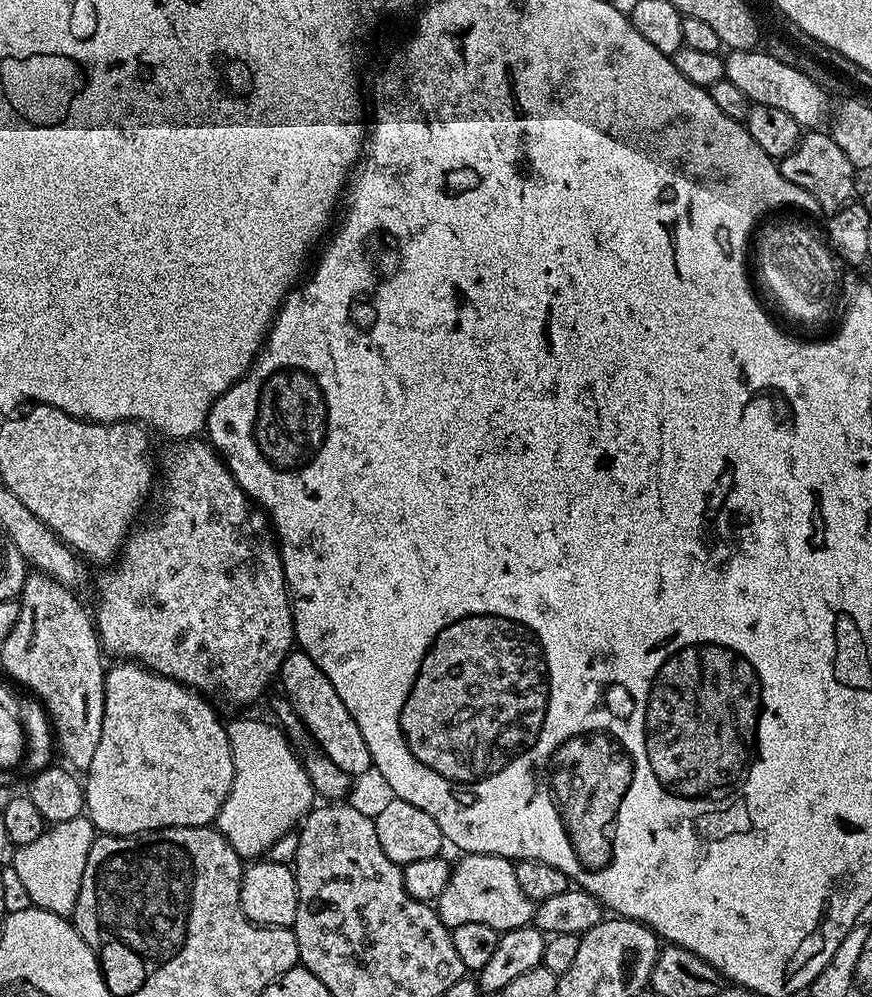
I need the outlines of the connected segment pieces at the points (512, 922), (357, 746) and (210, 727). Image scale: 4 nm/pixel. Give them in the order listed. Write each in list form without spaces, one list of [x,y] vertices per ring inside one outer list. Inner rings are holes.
[[[464,854],[459,857],[460,861],[455,861],[452,874],[446,884],[446,890],[434,902],[436,912],[442,918],[442,922],[447,928],[457,928],[466,922],[486,922],[486,926],[494,926],[501,934],[514,930],[515,928],[527,928],[534,920],[534,901],[526,898],[522,894],[521,887],[518,886],[518,874],[513,861],[501,856],[491,856],[490,854]]]
[[[299,650],[292,651],[282,662],[278,684],[284,687],[282,696],[290,701],[317,747],[329,756],[334,765],[351,778],[358,777],[373,767],[370,746],[366,746],[366,738],[362,738],[358,722],[354,722],[342,698],[338,698],[338,690],[330,686],[330,678],[326,678],[326,674],[322,674],[322,670],[314,666],[311,658]]]
[[[116,662],[104,678],[102,738],[94,762],[86,770],[86,815],[97,833],[137,836],[159,828],[203,828],[215,821],[234,782],[232,748],[226,742],[226,724],[216,717],[201,693],[167,680],[135,662]]]

